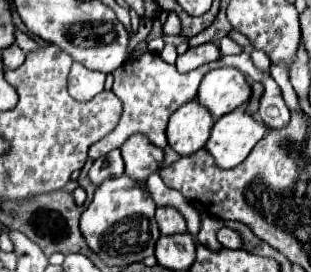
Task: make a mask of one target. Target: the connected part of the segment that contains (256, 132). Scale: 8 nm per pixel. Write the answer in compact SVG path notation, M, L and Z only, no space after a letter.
M237 109L215 121L205 149L213 155L221 169L233 169L245 161L265 133L267 129L259 121L255 121L243 109Z

